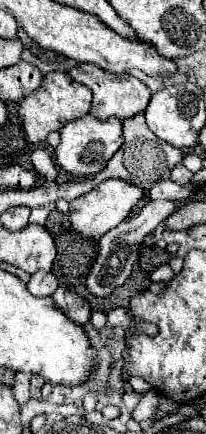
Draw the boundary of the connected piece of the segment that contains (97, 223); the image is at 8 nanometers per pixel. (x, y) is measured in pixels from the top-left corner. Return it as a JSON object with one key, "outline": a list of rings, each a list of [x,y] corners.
{"outline":[[[106,179],[98,187],[94,187],[92,191],[88,191],[86,195],[70,201],[72,229],[78,231],[82,237],[100,239],[104,233],[108,233],[110,229],[114,229],[118,223],[122,223],[128,217],[128,213],[142,199],[142,195],[144,195],[144,191],[140,187],[128,183],[128,181]]]}

